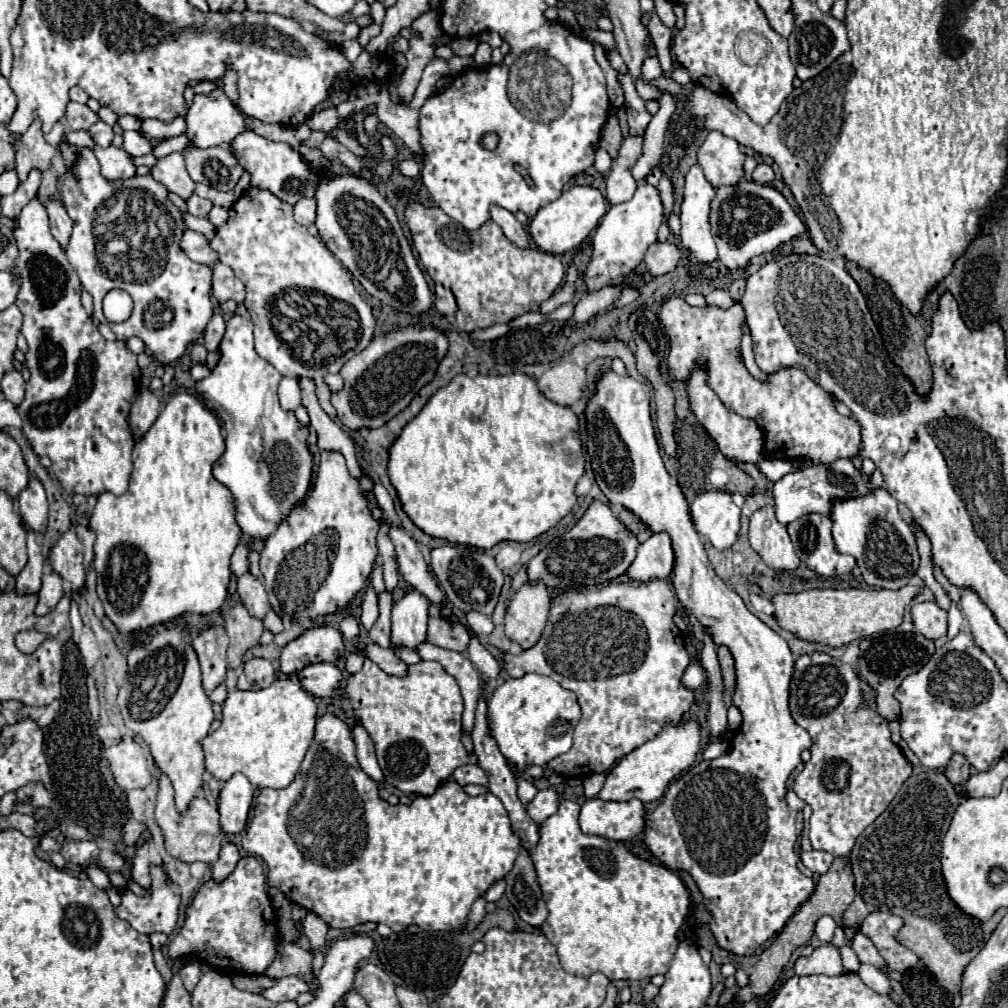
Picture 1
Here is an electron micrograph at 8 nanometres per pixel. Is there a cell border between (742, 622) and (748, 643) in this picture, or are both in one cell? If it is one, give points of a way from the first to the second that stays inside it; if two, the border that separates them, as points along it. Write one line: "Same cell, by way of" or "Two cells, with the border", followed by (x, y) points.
Same cell, by way of (747, 633)

